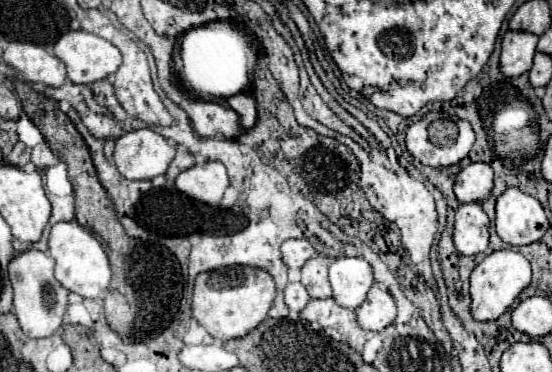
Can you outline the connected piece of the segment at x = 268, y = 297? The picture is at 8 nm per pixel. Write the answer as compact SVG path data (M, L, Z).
M226 266L198 274L192 298L182 299L179 311L191 312L192 302L192 316L208 330L210 336L218 340L242 338L266 318L274 302L274 292L274 280L268 272L250 266Z

